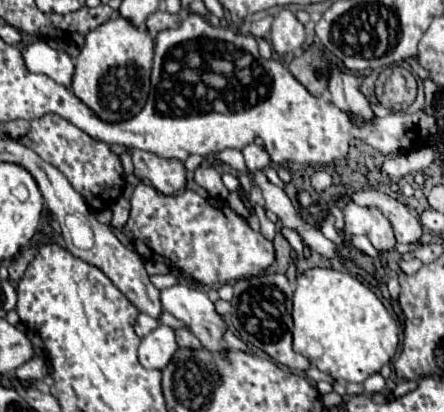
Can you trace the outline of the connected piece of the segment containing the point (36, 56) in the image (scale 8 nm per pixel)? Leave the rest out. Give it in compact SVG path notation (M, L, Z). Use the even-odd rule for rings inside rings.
M44 41L20 43L18 47L24 55L24 63L28 71L44 73L50 79L54 79L58 85L64 85L66 89L70 89L74 63L66 51L56 51L48 47Z

